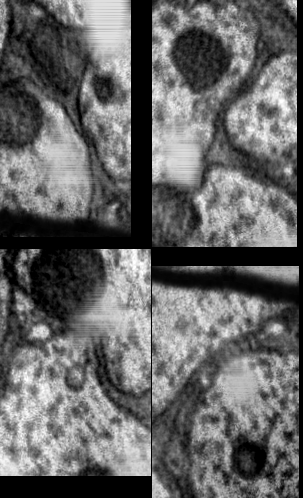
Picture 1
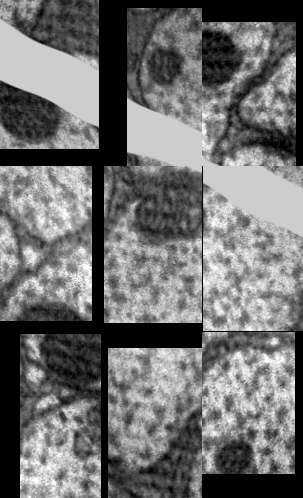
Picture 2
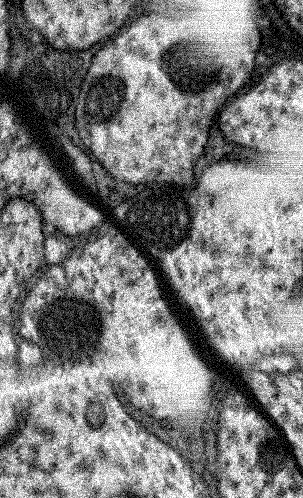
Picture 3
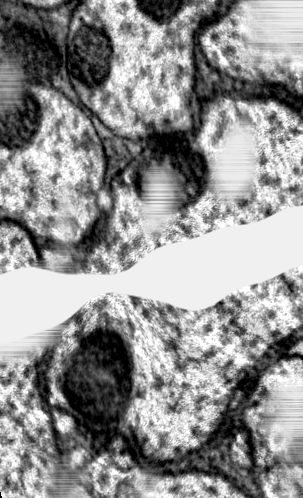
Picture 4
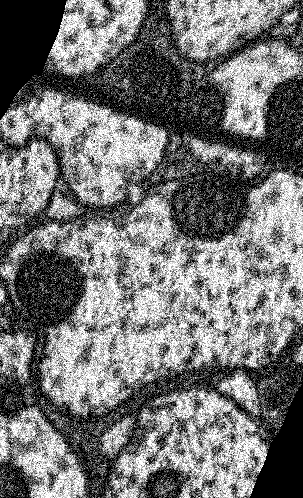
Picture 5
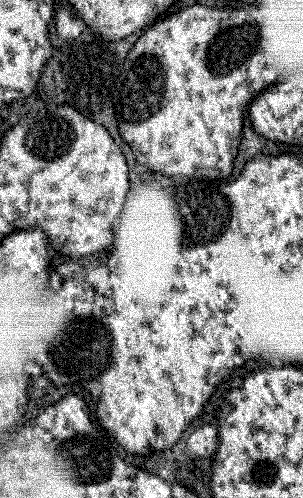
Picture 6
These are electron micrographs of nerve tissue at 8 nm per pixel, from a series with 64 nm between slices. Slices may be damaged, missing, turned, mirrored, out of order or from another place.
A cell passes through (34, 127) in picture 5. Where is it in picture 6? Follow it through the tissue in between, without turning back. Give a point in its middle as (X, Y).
(57, 172)

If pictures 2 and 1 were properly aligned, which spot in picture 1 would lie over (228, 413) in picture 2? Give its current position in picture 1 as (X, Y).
(245, 415)

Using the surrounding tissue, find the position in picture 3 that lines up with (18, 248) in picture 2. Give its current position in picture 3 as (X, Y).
(42, 237)

